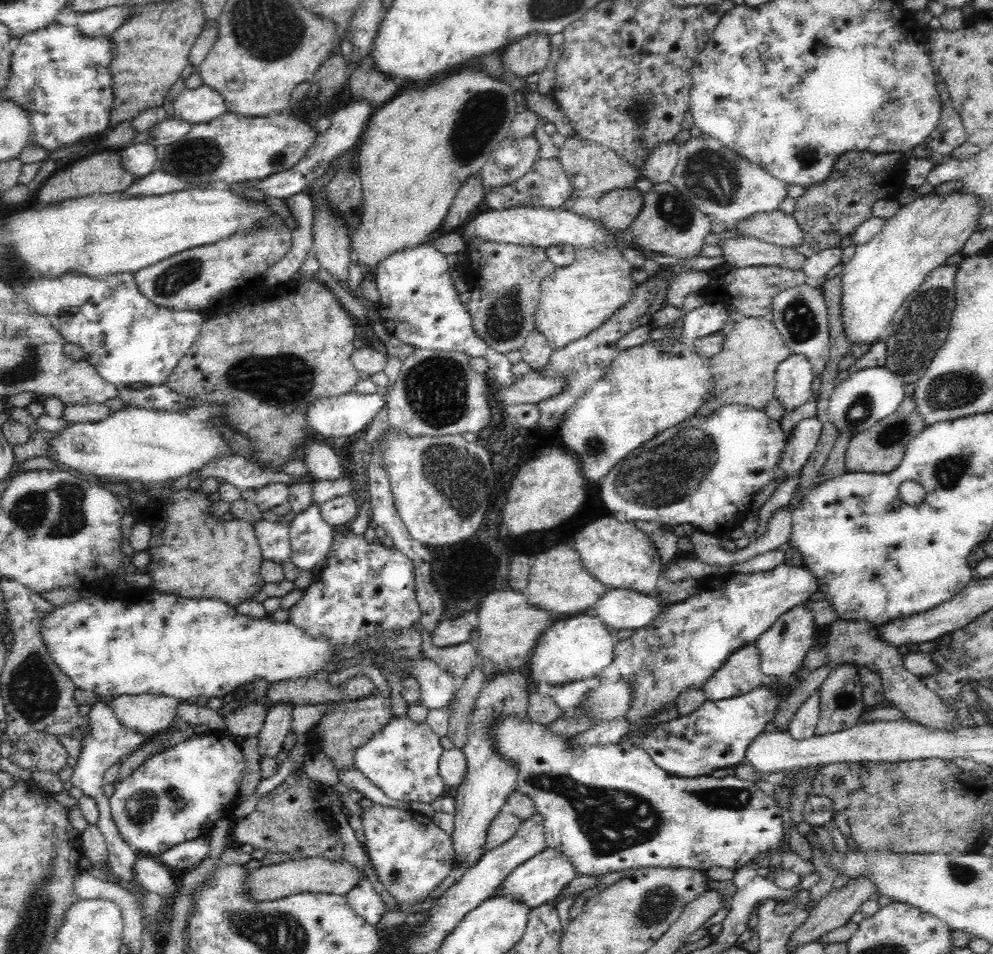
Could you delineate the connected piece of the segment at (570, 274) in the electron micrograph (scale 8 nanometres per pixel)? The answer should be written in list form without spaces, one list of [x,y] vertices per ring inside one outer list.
[[[616,246],[604,248],[604,250],[584,247],[576,249],[572,264],[566,267],[556,267],[541,283],[541,297],[535,314],[536,331],[544,334],[553,350],[560,350],[560,348],[584,338],[589,332],[602,326],[608,318],[630,300],[633,288],[637,286],[632,280],[633,271],[634,268]]]

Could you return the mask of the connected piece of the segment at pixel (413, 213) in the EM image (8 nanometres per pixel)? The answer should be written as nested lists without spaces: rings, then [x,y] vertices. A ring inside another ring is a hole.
[[[464,68],[458,70],[454,74],[448,74],[446,78],[442,78],[440,82],[430,82],[426,84],[415,85],[416,88],[404,88],[389,100],[386,104],[375,109],[374,114],[369,118],[365,130],[361,134],[360,141],[356,145],[357,150],[357,171],[362,181],[362,198],[363,206],[361,207],[362,218],[360,224],[357,225],[356,231],[351,236],[351,246],[353,249],[353,262],[358,264],[366,274],[366,277],[372,278],[376,274],[376,268],[380,266],[380,261],[388,258],[397,251],[405,250],[410,246],[422,246],[430,244],[429,235],[439,231],[440,225],[444,222],[446,214],[452,206],[454,197],[460,187],[473,174],[478,173],[482,165],[487,161],[489,154],[508,137],[508,130],[512,124],[512,120],[518,112],[516,112],[516,90],[507,82],[492,78],[488,74],[478,74],[478,68]]]

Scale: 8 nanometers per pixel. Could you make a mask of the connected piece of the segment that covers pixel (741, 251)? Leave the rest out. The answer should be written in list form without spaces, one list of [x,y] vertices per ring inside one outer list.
[[[738,236],[720,240],[720,248],[725,264],[735,268],[756,266],[779,266],[788,270],[800,270],[805,264],[806,256],[796,252],[796,248],[777,246],[756,238]]]

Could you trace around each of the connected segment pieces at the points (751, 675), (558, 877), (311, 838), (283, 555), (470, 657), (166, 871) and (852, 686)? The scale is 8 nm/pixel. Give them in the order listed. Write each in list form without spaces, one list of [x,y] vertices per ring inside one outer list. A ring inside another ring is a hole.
[[[748,643],[728,656],[703,687],[707,701],[720,701],[747,694],[764,684],[760,669],[760,651],[756,643]]]
[[[546,847],[540,854],[529,858],[524,864],[512,870],[508,878],[505,878],[504,882],[498,886],[494,895],[508,895],[516,901],[536,908],[536,906],[542,906],[556,899],[556,896],[574,880],[576,875],[574,865],[570,865],[566,856],[556,849]]]
[[[303,770],[292,773],[280,786],[271,790],[266,796],[258,800],[255,809],[243,820],[232,825],[228,835],[228,841],[237,847],[250,844],[256,850],[267,850],[267,852],[285,852],[288,858],[285,860],[300,860],[320,856],[326,860],[345,860],[344,842],[340,839],[337,824],[331,808],[326,808],[320,803],[323,792],[321,784],[312,780]]]
[[[256,521],[253,527],[264,559],[272,560],[280,565],[290,561],[292,549],[288,521],[281,523]]]
[[[469,642],[447,647],[423,643],[421,652],[424,658],[434,660],[440,668],[448,671],[458,682],[468,676],[474,666],[480,665],[478,652]]]
[[[138,854],[132,872],[143,888],[150,893],[158,893],[162,898],[176,896],[179,891],[179,884],[176,885],[176,878],[172,877],[170,869],[149,855]]]
[[[845,663],[834,667],[819,688],[820,719],[816,736],[826,736],[855,726],[865,710],[858,667]]]

